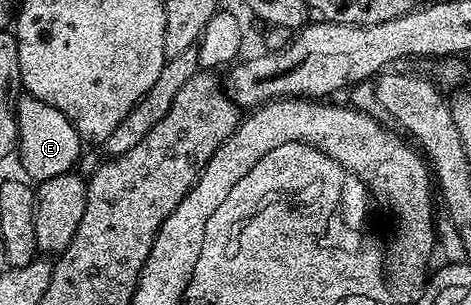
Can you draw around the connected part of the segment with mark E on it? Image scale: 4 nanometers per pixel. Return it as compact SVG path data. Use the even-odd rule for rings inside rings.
M27 93L21 94L16 112L20 138L18 160L25 171L23 174L32 181L69 174L77 166L82 152L82 140L72 122L58 113L54 105L46 105L46 101L38 101L38 97Z

